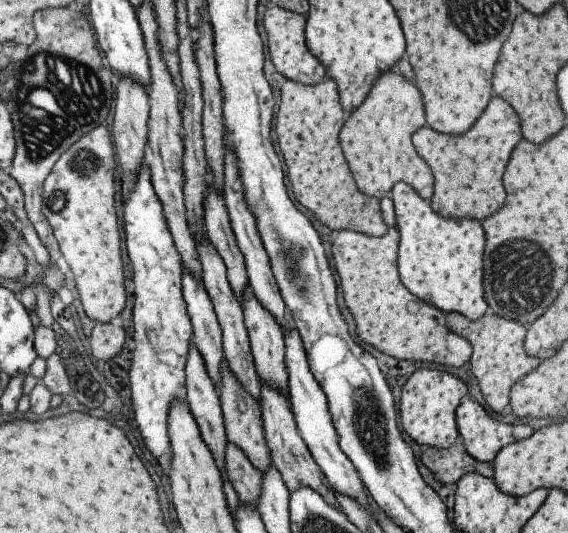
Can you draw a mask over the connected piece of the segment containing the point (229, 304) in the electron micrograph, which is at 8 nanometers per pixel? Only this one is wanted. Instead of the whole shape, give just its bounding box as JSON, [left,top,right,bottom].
[192,233,260,402]

